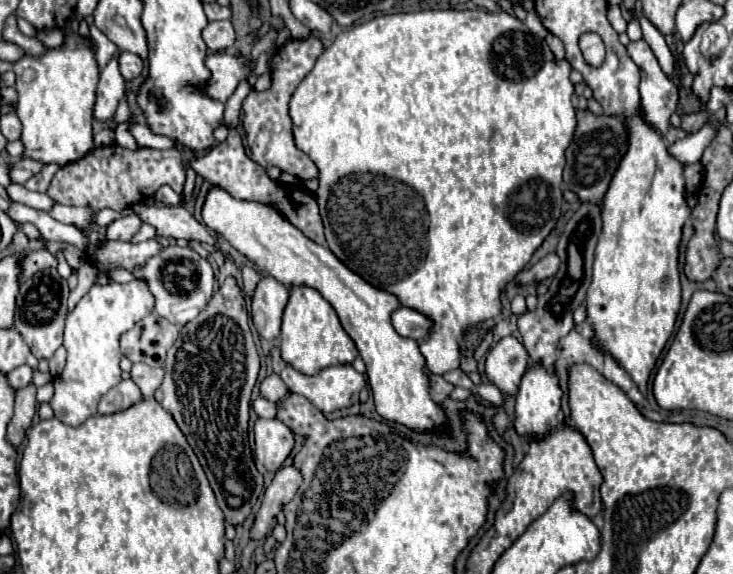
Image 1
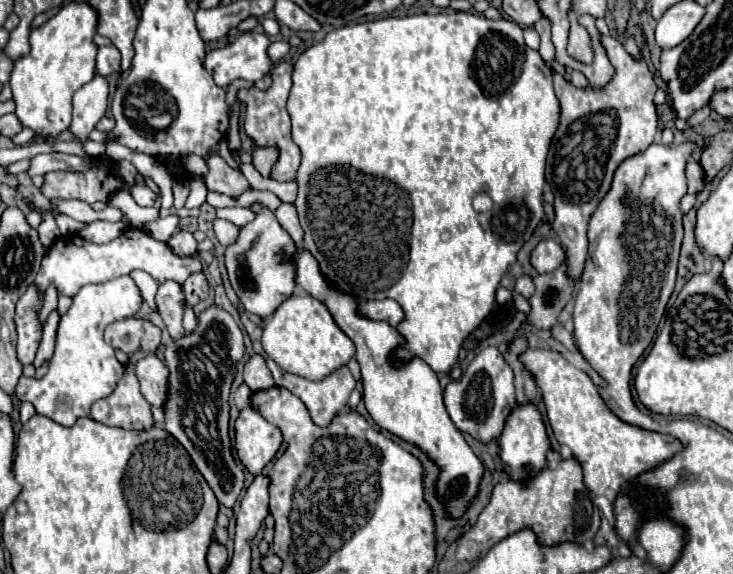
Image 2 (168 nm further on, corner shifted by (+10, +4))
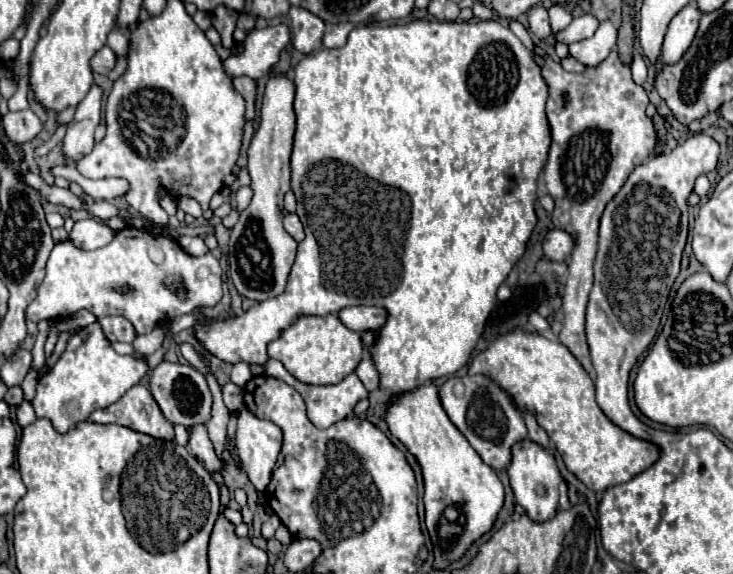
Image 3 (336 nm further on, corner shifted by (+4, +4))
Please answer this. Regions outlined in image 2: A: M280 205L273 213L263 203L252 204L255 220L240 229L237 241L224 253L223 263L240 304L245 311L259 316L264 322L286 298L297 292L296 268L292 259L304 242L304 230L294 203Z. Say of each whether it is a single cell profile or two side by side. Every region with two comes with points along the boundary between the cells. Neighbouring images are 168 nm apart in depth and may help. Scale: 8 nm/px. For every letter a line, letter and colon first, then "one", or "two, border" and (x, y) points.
A: two, border (275, 213), (276, 221), (290, 237), (297, 249)

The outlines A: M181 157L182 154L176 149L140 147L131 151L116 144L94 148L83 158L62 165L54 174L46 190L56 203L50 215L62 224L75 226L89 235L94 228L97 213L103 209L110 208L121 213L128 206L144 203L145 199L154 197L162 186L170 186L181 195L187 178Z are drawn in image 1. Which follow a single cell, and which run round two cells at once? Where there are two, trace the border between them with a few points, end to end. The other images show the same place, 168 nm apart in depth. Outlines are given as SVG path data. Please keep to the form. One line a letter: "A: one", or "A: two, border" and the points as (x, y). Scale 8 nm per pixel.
A: two, border (56, 204), (77, 206), (86, 204), (96, 213)

